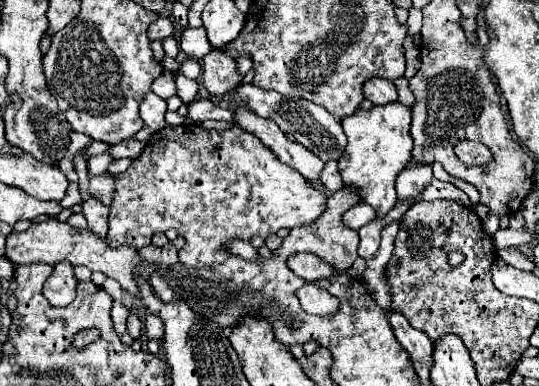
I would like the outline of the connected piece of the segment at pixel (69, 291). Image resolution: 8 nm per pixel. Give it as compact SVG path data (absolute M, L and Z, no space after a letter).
M62 261L54 267L52 275L46 279L42 293L48 299L48 303L54 307L66 307L74 301L76 277L74 277L74 267L70 265L70 261Z

